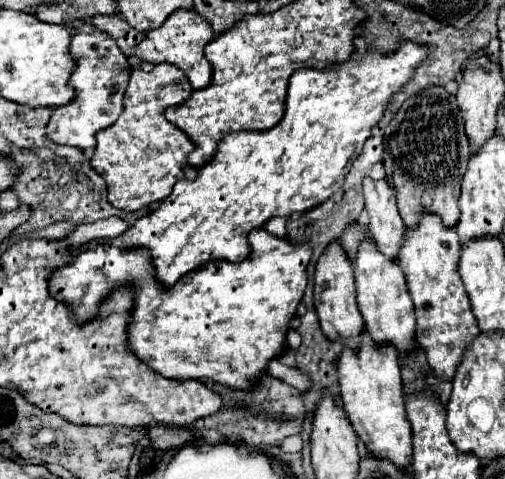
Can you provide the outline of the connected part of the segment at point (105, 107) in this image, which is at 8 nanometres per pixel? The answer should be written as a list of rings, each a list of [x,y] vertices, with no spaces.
[[[84,20],[72,24],[70,54],[74,58],[74,70],[70,74],[68,84],[74,88],[76,98],[66,106],[52,108],[50,122],[46,124],[46,136],[56,144],[94,148],[96,146],[94,134],[102,128],[112,126],[122,114],[122,98],[132,68],[128,64],[128,58],[118,48],[116,40],[112,40],[112,36],[98,30],[96,26],[90,26],[84,32],[84,26],[86,26]]]

